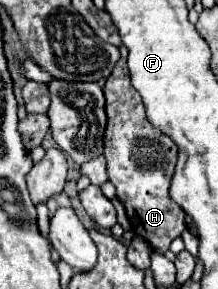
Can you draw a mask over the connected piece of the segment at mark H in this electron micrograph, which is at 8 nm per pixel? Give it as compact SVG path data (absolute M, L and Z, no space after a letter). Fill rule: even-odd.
M121 58L113 68L111 76L105 82L103 92L107 98L105 106L107 128L103 138L103 148L105 148L103 156L107 158L109 182L117 188L117 198L125 206L135 234L145 238L153 250L165 254L171 242L179 238L187 228L185 212L169 196L169 182L177 164L177 144L147 120L143 100L137 94L137 90L131 86L125 58ZM137 160L151 160L151 162L159 160L159 162L139 166Z

